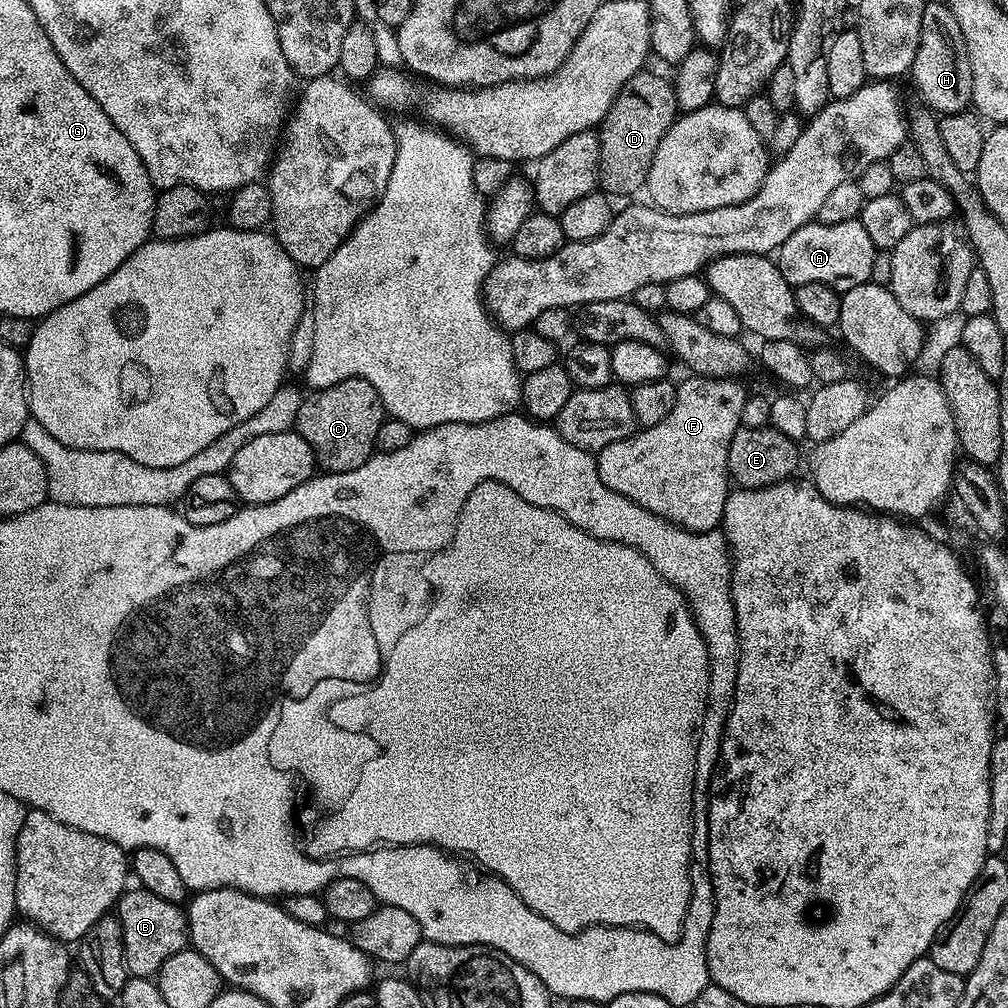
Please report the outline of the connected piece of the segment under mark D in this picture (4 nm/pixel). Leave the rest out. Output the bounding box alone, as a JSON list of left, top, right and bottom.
[598,70,676,197]

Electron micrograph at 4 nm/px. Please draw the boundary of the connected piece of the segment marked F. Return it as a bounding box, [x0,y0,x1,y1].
[595,374,750,532]

